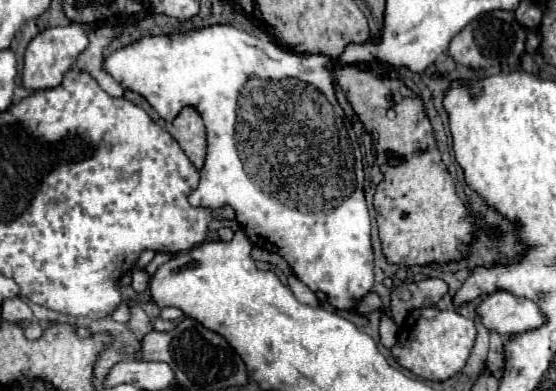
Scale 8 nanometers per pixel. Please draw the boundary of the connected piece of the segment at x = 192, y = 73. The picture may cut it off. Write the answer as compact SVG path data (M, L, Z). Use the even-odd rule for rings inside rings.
M208 26L202 30L192 30L192 32L178 32L178 34L160 34L160 36L144 36L134 44L128 44L110 56L104 58L104 70L124 88L138 92L148 100L148 104L164 118L166 122L172 122L176 114L184 106L194 106L204 122L206 122L207 154L204 165L200 170L200 184L198 188L190 194L190 204L192 206L206 206L206 208L222 208L224 204L230 204L236 212L236 220L246 232L246 236L252 240L254 246L260 246L264 250L270 250L274 254L280 254L290 268L294 270L296 278L304 282L312 292L324 292L328 296L328 302L340 310L354 310L354 304L364 298L364 294L370 292L374 284L374 250L370 242L370 214L366 208L364 192L364 165L362 153L356 134L352 130L352 124L344 118L342 108L336 102L334 96L334 76L332 76L332 62L326 56L310 56L310 54L294 54L282 50L274 40L260 40L244 30L238 30L234 26ZM286 78L296 78L300 82L306 82L310 86L302 84L286 84Z

